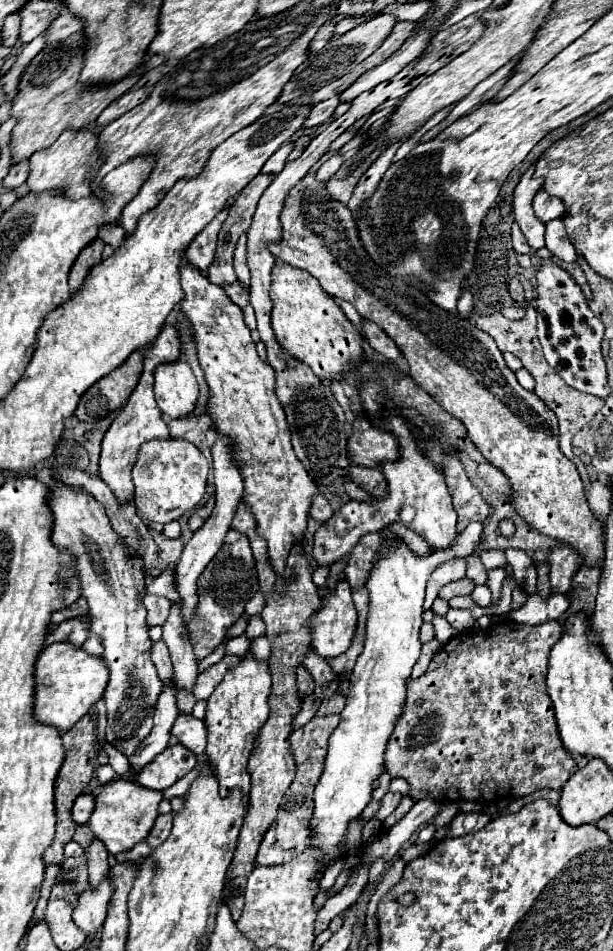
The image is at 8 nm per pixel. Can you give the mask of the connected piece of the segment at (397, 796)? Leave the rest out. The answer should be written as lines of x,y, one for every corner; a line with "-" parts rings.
389,791
383,799
381,799
381,811
377,813
377,819
385,819
385,817
389,817
395,809
397,809
397,805
399,805
399,801
403,799
403,795
401,793
393,793
393,791

